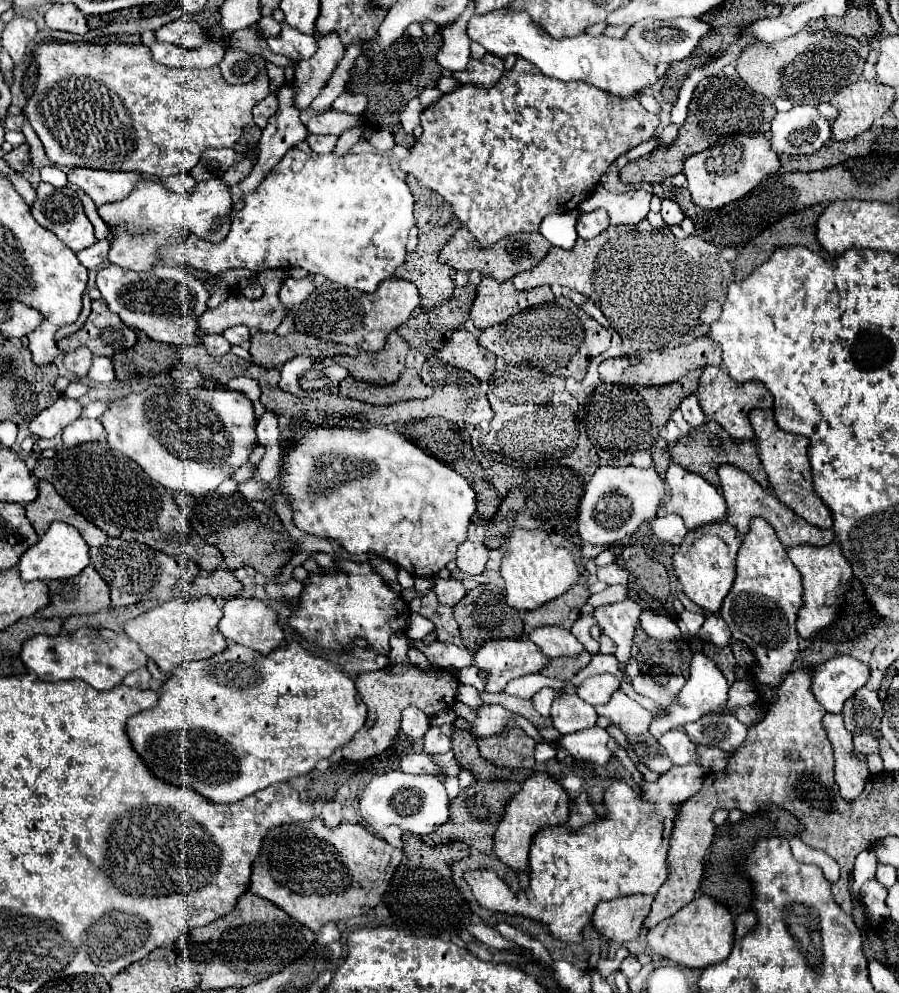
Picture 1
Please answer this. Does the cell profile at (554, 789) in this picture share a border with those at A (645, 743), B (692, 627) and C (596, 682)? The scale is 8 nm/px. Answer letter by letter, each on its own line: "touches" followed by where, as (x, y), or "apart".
A: apart
B: apart
C: apart

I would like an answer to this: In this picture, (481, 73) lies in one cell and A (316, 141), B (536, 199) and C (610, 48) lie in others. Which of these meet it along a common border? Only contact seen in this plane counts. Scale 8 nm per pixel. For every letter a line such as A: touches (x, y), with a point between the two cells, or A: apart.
A: apart
B: touches (481, 85)
C: touches (495, 55)

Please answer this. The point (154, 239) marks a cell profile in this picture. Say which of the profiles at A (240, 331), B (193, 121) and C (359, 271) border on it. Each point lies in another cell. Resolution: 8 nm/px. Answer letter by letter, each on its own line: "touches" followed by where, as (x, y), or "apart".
A: apart
B: touches (152, 177)
C: touches (166, 244)

